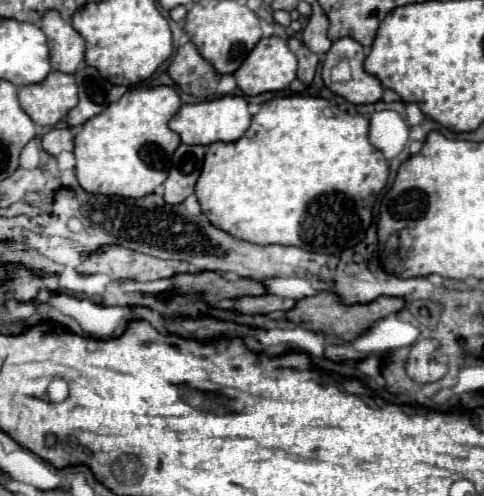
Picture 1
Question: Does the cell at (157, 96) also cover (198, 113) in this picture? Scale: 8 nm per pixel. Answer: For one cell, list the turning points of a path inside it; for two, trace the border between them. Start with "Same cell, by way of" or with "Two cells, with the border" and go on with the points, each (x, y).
Two cells, with the border (181, 143), (180, 136), (169, 128), (169, 122), (179, 111), (182, 104)

